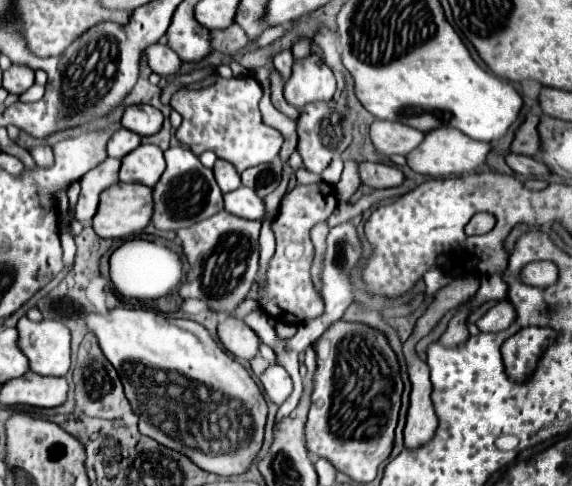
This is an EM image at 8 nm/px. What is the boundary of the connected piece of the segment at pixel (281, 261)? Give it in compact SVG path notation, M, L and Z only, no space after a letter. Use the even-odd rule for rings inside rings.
M326 182L310 184L310 186L296 186L294 190L286 192L276 220L272 222L272 232L276 238L276 254L268 268L268 284L266 290L260 292L260 302L266 308L266 312L278 320L288 324L300 324L304 320L312 320L322 314L324 304L320 296L316 294L312 280L310 280L310 266L314 258L314 246L310 242L310 230L314 224L325 221L336 209L336 196L332 188Z

